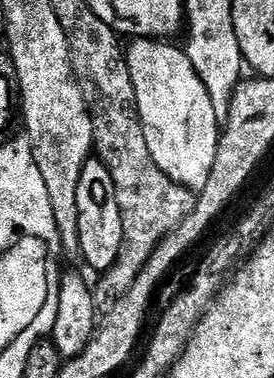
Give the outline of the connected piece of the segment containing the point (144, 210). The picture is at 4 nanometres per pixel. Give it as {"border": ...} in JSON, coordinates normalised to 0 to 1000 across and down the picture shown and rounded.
{"border":[[[307,45],[266,50],[263,69],[226,66],[226,82],[241,82],[263,175],[336,307],[343,405],[401,458],[442,553],[453,640],[438,672],[343,754],[350,815],[391,823],[474,770],[569,656],[693,569],[708,521],[690,503],[617,476],[577,431],[562,431],[547,389],[533,389],[526,331],[496,291],[496,233],[445,119],[438,130],[442,101],[354,45],[350,66],[321,66]]]}

